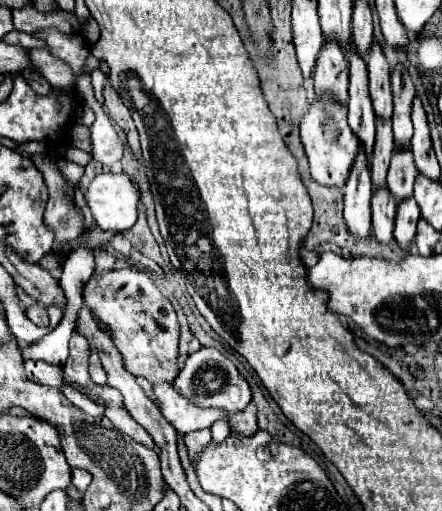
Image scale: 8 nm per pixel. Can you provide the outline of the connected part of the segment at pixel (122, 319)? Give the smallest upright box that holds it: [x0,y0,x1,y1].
[81,268,179,384]

